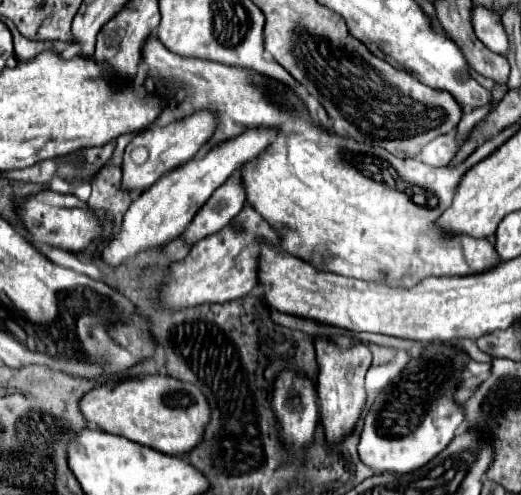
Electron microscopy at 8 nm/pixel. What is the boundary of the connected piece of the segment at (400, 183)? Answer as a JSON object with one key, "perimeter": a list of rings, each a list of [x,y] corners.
{"perimeter":[[[151,36],[143,46],[143,60],[149,66],[151,78],[161,78],[165,82],[175,82],[177,90],[185,92],[175,94],[177,102],[177,120],[193,114],[195,110],[211,110],[217,114],[219,124],[215,136],[207,146],[215,146],[223,140],[243,134],[247,128],[259,126],[287,126],[289,134],[277,134],[275,144],[271,144],[259,158],[245,164],[241,174],[247,190],[247,200],[253,208],[279,232],[283,248],[321,272],[333,272],[341,276],[359,278],[365,282],[383,282],[397,288],[413,288],[429,276],[469,276],[483,274],[497,266],[499,256],[489,240],[471,238],[465,234],[447,236],[437,228],[437,218],[451,206],[455,188],[463,176],[463,168],[431,168],[421,160],[403,160],[391,152],[367,144],[359,144],[351,138],[341,138],[331,130],[323,130],[313,122],[307,104],[281,82],[267,78],[263,74],[249,74],[243,68],[233,68],[219,62],[183,58],[169,52],[163,44]]]}

